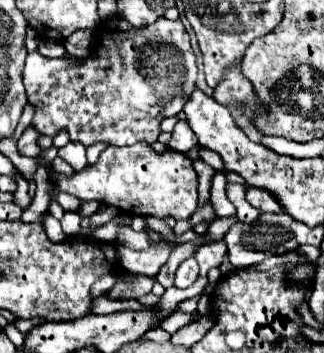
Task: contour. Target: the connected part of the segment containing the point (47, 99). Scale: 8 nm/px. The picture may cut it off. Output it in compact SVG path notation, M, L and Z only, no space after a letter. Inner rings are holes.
M161 17L148 27L137 29L127 25L125 19L109 19L107 27L101 23L95 31L95 43L99 35L109 51L97 51L95 45L95 51L77 65L69 63L65 57L47 59L37 51L29 53L23 69L23 85L29 103L35 107L31 127L49 137L65 129L71 141L85 147L97 141L109 145L133 145L139 141L149 145L155 143L161 133L161 121L183 111L197 79L197 63L189 35L183 23L181 31L175 31L175 23ZM153 36L163 39L163 51L149 51L149 73L141 73L135 63L145 51L139 51L139 45Z

